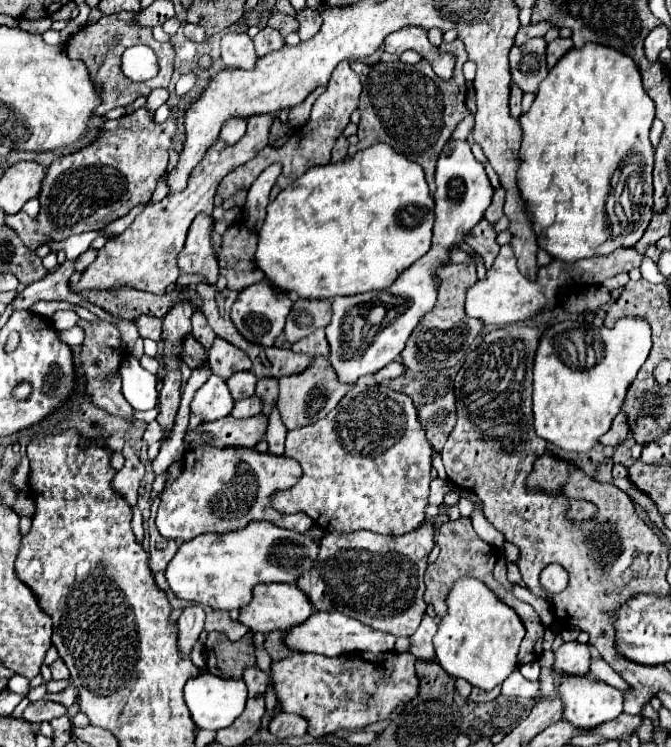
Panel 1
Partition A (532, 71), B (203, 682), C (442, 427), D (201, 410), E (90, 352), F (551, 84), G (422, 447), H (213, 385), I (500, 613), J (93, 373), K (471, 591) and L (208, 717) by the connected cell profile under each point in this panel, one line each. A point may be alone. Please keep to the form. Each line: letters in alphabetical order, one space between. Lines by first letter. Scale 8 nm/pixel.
A
B L
C
D H
E J
F
G
I K

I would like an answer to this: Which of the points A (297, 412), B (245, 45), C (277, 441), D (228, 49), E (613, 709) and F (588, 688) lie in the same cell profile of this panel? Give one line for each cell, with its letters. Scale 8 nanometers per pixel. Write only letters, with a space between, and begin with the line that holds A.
A
B D
C
E F

